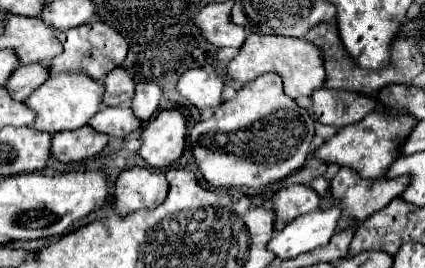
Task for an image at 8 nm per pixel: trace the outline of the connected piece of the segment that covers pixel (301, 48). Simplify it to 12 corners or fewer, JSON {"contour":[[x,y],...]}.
{"contour":[[252,33],[228,63],[236,83],[270,71],[304,109],[324,87],[320,47]]}

